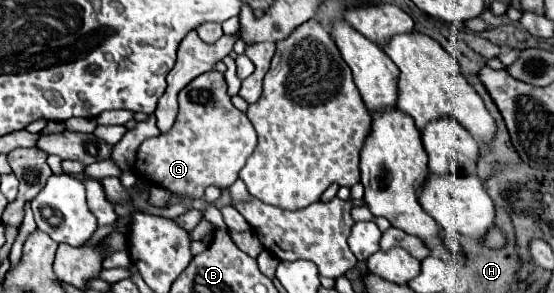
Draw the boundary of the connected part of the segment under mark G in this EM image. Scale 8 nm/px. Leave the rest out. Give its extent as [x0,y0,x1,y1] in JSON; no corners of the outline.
[133,71,257,199]

